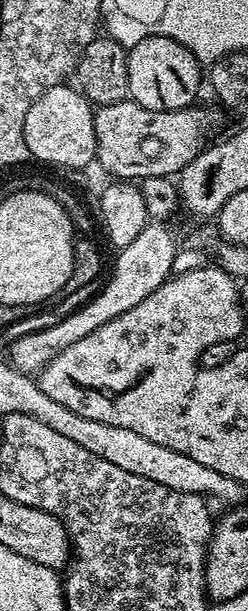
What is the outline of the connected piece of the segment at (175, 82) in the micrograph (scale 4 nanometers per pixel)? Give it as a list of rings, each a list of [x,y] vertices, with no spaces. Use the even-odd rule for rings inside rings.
[[[167,35],[146,36],[128,51],[128,91],[131,102],[155,111],[177,111],[193,106],[197,102],[196,94],[200,91],[200,67],[201,60],[187,47],[183,47],[177,39],[170,39]]]

